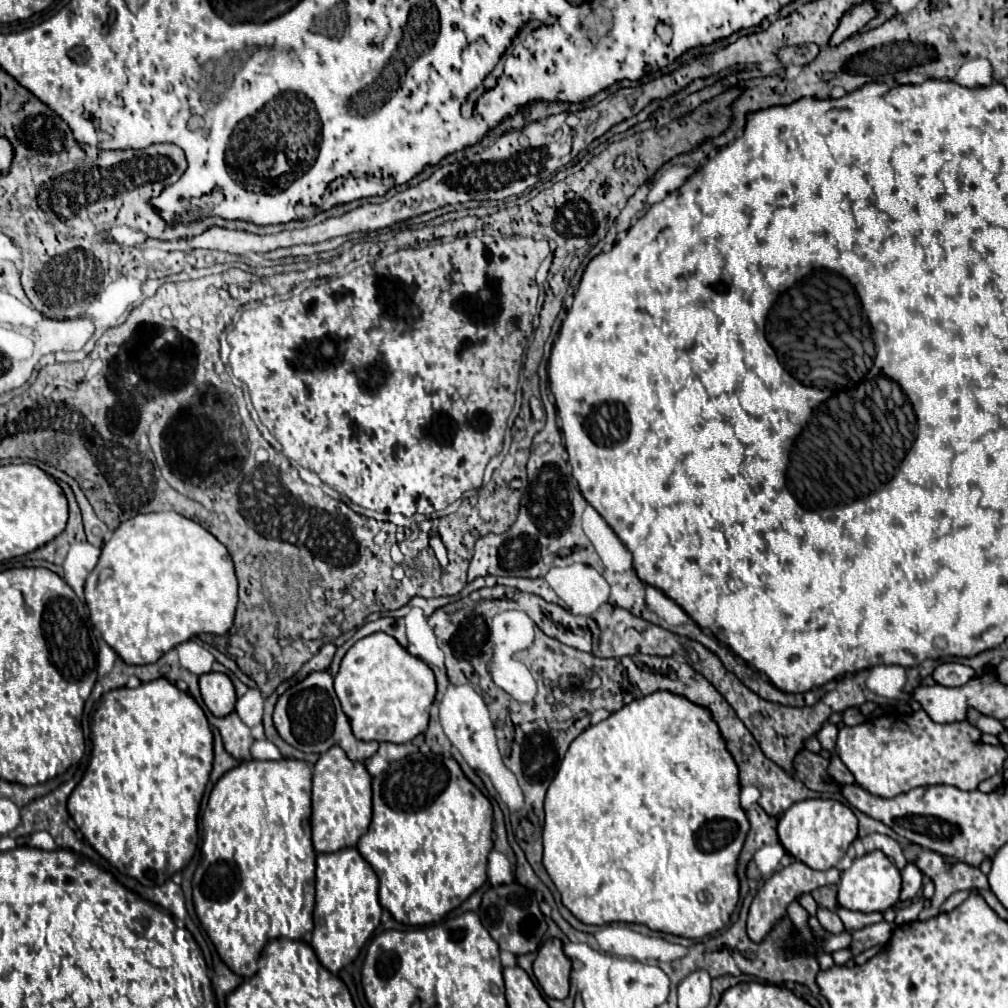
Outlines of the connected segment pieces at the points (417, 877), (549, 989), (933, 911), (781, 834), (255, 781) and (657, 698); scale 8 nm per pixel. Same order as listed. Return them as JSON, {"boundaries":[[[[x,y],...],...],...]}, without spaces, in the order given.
{"boundaries":[[[[416,752],[390,762],[390,766],[372,780],[372,800],[374,816],[368,832],[358,842],[358,850],[380,880],[380,904],[390,910],[398,922],[412,926],[440,922],[486,882],[486,862],[492,850],[492,804],[464,776],[450,754],[424,756]]],[[[558,938],[546,940],[534,960],[534,976],[548,998],[564,1000],[570,992],[572,962],[562,950]]],[[[908,844],[908,862],[914,864],[924,876],[928,876],[934,882],[934,898],[932,906],[922,910],[920,920],[928,920],[938,914],[938,908],[946,902],[946,898],[958,890],[972,890],[972,888],[990,888],[986,876],[964,862],[948,862],[944,856],[924,850],[916,844]]],[[[816,798],[796,802],[790,810],[786,810],[778,820],[778,838],[780,844],[800,862],[814,870],[828,870],[844,858],[848,846],[856,840],[858,826],[854,812],[838,800]]],[[[282,758],[282,760],[274,760],[274,762],[260,762],[260,760],[248,760],[238,764],[236,768],[228,770],[214,786],[214,790],[210,792],[208,798],[208,806],[204,810],[202,816],[202,860],[196,868],[194,880],[192,880],[192,888],[194,888],[194,906],[196,906],[196,914],[200,918],[200,924],[204,920],[204,930],[208,932],[210,940],[214,942],[220,958],[224,960],[224,964],[244,976],[250,978],[252,974],[256,974],[258,970],[258,956],[264,948],[264,944],[272,938],[290,938],[290,940],[300,940],[306,932],[310,932],[314,928],[314,920],[312,920],[312,910],[314,910],[314,880],[316,880],[316,852],[312,846],[311,834],[311,790],[312,790],[312,770],[302,762],[302,760],[294,760],[294,758]]],[[[656,692],[648,694],[640,700],[632,700],[622,710],[614,712],[610,718],[600,724],[588,726],[568,748],[558,774],[554,776],[548,792],[546,792],[546,820],[544,820],[544,868],[556,884],[562,904],[584,924],[604,926],[610,922],[636,922],[646,924],[652,930],[682,936],[682,938],[704,938],[712,932],[722,930],[732,912],[736,910],[740,898],[740,880],[736,876],[736,864],[744,846],[744,840],[750,830],[750,822],[746,812],[740,806],[740,780],[738,766],[728,748],[724,746],[724,738],[720,730],[716,730],[716,722],[712,722],[712,714],[704,710],[704,706],[696,706],[688,702],[688,698],[680,698],[678,694]]]]}

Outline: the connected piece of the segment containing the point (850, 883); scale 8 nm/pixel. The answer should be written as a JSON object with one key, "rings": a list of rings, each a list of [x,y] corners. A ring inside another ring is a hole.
{"rings":[[[880,850],[854,858],[852,866],[842,872],[842,878],[838,882],[840,906],[856,912],[866,912],[866,914],[884,912],[898,902],[898,896],[900,896],[900,870],[886,858],[886,854],[880,854]]]}

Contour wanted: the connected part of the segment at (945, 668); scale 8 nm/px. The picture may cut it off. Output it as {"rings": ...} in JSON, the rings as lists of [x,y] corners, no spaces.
{"rings":[[[946,662],[946,664],[940,664],[932,678],[942,684],[942,686],[962,686],[966,684],[970,678],[975,674],[975,671],[960,662]]]}

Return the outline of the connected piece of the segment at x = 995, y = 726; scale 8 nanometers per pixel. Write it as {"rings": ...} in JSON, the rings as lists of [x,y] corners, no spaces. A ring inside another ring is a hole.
{"rings":[[[970,710],[968,712],[968,722],[974,724],[976,728],[980,728],[984,734],[992,734],[992,736],[998,736],[1004,732],[1004,724],[996,718],[988,718],[988,716],[982,716],[978,714],[976,710]]]}

